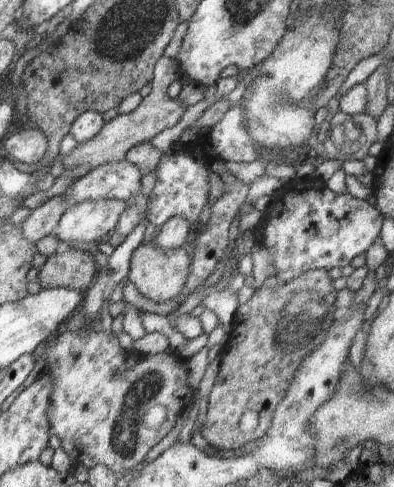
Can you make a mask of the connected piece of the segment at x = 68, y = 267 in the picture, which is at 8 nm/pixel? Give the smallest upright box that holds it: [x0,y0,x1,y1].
[39,247,97,292]

